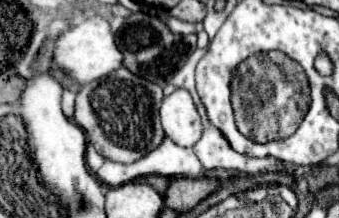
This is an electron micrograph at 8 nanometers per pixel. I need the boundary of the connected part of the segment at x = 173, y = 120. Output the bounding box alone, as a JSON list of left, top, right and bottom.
[159,89,203,147]

